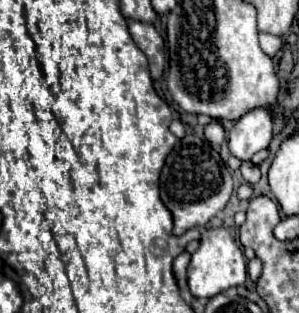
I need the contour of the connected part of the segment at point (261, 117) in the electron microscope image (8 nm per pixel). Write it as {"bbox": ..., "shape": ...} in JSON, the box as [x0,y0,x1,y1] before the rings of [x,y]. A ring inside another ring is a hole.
{"bbox":[228,109,274,161],"shape":[[[268,109],[248,111],[228,131],[230,153],[242,161],[250,161],[256,151],[268,147],[272,139],[272,127],[274,119]]]}

